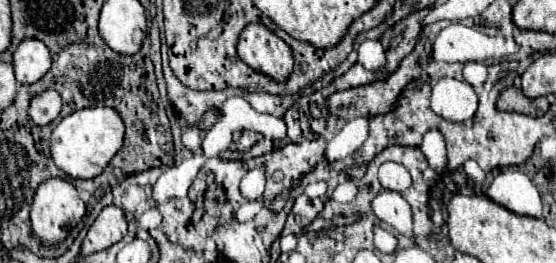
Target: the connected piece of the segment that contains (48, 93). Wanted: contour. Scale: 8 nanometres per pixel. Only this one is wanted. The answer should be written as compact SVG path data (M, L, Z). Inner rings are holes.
M45 89L43 93L31 97L29 117L37 125L49 125L59 117L61 111L61 95L53 89Z

